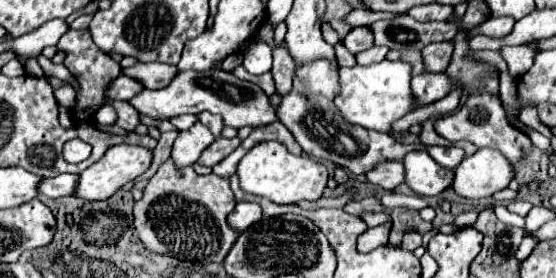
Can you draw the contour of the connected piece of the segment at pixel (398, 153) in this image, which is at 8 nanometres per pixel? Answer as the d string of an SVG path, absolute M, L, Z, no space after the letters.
M317 61L297 69L297 75L293 77L293 89L283 97L281 105L277 107L277 115L305 153L317 159L329 159L331 163L345 167L353 175L363 175L365 171L369 171L369 167L373 167L373 163L379 163L381 159L403 159L407 151L425 149L425 145L403 145L397 143L391 135L381 135L377 131L369 131L361 125L345 121L333 105L337 93L337 71L329 63Z

